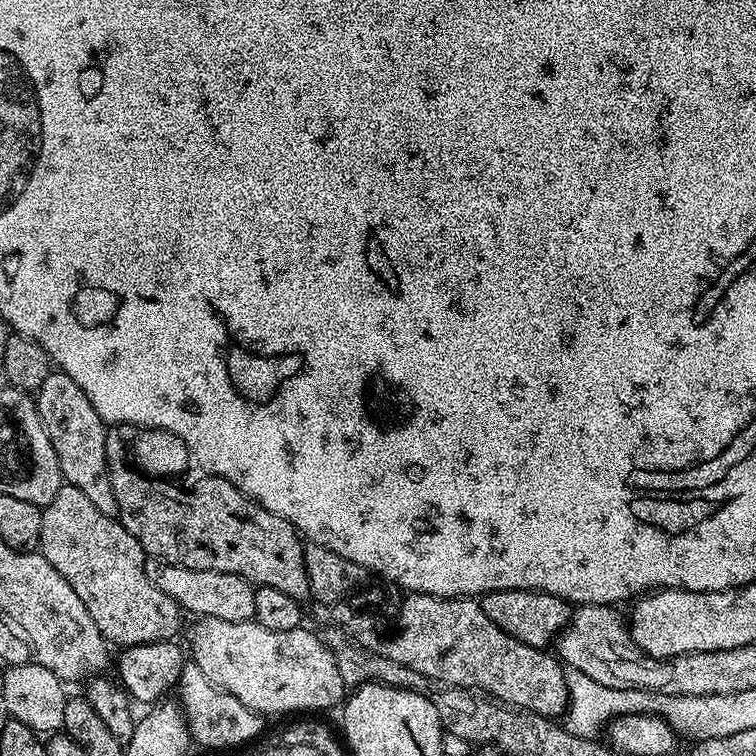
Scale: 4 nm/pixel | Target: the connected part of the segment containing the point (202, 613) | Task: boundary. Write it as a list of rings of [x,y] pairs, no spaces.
[[[177,564],[159,565],[154,579],[158,590],[179,604],[185,613],[193,612],[193,617],[218,618],[222,622],[246,622],[255,617],[254,594],[256,588],[238,574],[222,574],[214,570],[194,570]]]

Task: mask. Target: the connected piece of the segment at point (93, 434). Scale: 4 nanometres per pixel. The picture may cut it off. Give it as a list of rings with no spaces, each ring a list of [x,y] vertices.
[[[53,370],[50,378],[42,382],[42,386],[34,396],[36,408],[44,419],[46,430],[50,434],[50,442],[54,442],[54,450],[58,454],[58,462],[62,466],[65,481],[73,484],[102,514],[119,517],[118,502],[114,498],[114,490],[108,477],[108,459],[106,458],[106,431],[104,419],[94,410],[90,398],[82,394],[82,386],[70,378],[70,374]]]

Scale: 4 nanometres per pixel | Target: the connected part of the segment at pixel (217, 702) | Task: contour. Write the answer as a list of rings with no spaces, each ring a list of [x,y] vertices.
[[[195,662],[185,663],[180,675],[179,692],[178,700],[182,705],[191,739],[195,743],[197,740],[204,748],[236,748],[239,744],[254,739],[264,728],[265,721],[261,713],[250,711],[246,706],[242,706],[238,698],[211,684]]]

